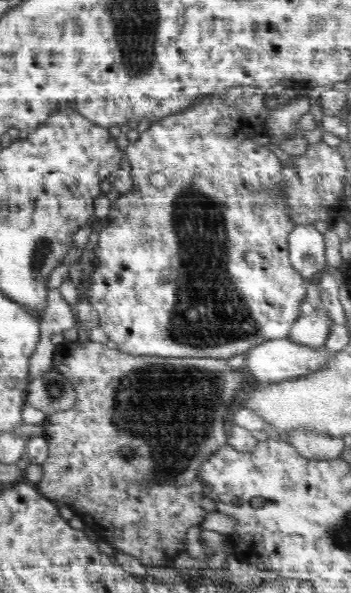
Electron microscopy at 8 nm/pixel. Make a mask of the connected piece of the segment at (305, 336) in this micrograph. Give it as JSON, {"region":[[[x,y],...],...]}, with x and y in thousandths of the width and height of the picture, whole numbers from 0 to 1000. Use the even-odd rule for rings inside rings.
{"region":[[[897,523],[880,533],[858,531],[835,545],[821,568],[849,582],[912,585],[926,582],[926,572],[952,546],[929,523]]]}

